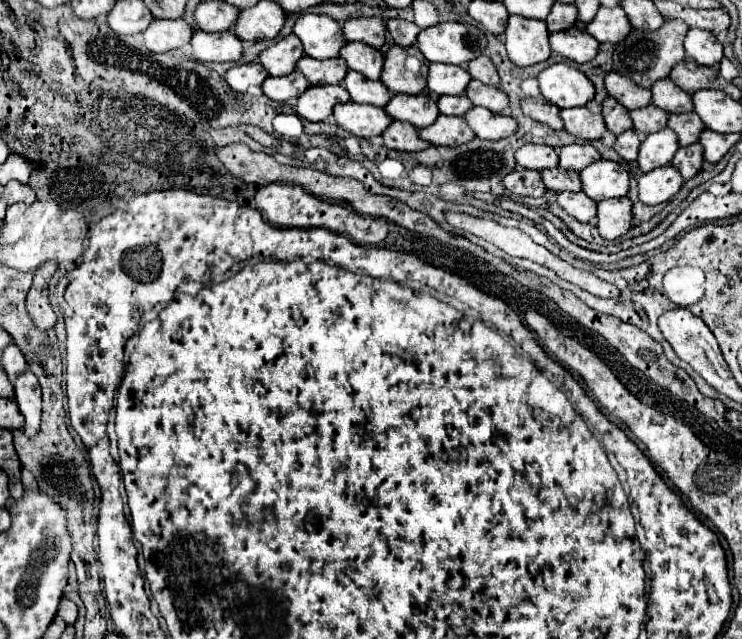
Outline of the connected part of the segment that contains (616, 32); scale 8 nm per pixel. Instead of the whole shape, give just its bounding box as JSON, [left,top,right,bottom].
[586,6,630,44]

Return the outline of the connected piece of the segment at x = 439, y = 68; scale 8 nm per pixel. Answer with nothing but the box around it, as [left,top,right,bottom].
[428,64,470,96]

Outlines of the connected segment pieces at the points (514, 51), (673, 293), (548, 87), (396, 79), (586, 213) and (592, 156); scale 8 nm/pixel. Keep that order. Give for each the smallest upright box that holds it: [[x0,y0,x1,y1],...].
[[504,16,548,66],[664,266,704,308],[538,64,594,108],[380,46,426,94],[558,192,596,222],[558,144,600,172]]

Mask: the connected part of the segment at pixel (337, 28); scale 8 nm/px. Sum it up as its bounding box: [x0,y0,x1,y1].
[294,14,346,60]

